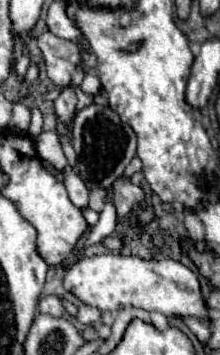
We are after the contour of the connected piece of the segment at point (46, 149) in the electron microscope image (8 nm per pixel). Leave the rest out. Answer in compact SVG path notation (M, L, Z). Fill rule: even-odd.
M54 130L50 132L42 132L36 140L34 140L34 146L36 146L36 152L42 160L48 160L54 164L56 170L62 170L68 160L62 152L62 146L60 146L60 140L58 140L58 134Z

